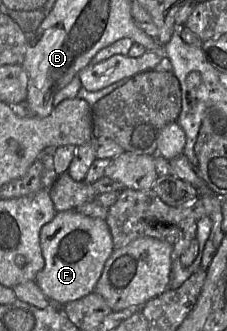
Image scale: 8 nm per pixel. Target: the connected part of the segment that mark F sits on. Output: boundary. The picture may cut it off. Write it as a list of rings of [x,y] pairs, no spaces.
[[[76,210],[58,212],[45,224],[40,231],[40,245],[45,265],[35,283],[48,298],[61,306],[94,291],[105,262],[114,250],[106,220],[88,217]]]

